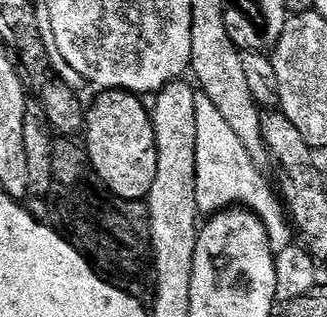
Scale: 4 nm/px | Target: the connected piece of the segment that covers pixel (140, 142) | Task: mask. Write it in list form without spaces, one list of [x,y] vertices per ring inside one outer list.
[[[118,88],[102,90],[97,93],[94,105],[89,105],[84,125],[84,147],[90,155],[96,174],[120,198],[145,201],[152,190],[152,182],[156,182],[156,134],[154,121],[149,107],[142,105],[143,97],[133,92],[122,92]]]

